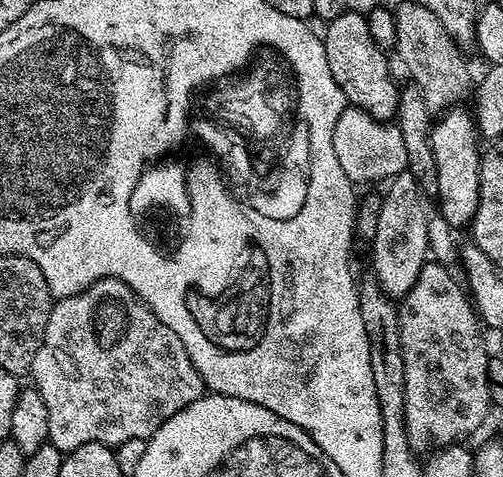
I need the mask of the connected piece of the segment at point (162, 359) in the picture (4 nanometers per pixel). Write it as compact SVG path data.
M103 278L100 282L94 282L87 290L82 290L80 294L58 299L52 305L49 324L45 328L41 348L31 365L29 378L30 381L35 381L32 382L34 389L41 392L41 400L45 400L45 409L49 411L48 443L64 452L81 448L81 444L93 444L94 442L114 448L125 440L149 439L153 436L153 432L157 432L157 428L161 428L161 424L166 418L181 412L181 408L193 404L193 400L203 397L205 393L201 376L197 372L193 360L189 360L189 352L185 352L185 344L181 344L181 340L177 340L177 332L173 332L173 328L166 326L119 278Z

